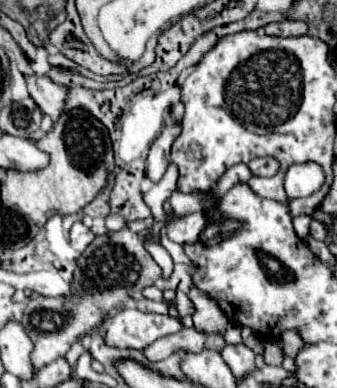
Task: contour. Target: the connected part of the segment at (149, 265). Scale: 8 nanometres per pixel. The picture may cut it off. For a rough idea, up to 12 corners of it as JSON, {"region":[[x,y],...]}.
{"region":[[129,228],[77,260],[63,310],[33,300],[33,366],[65,356],[161,268]]}

